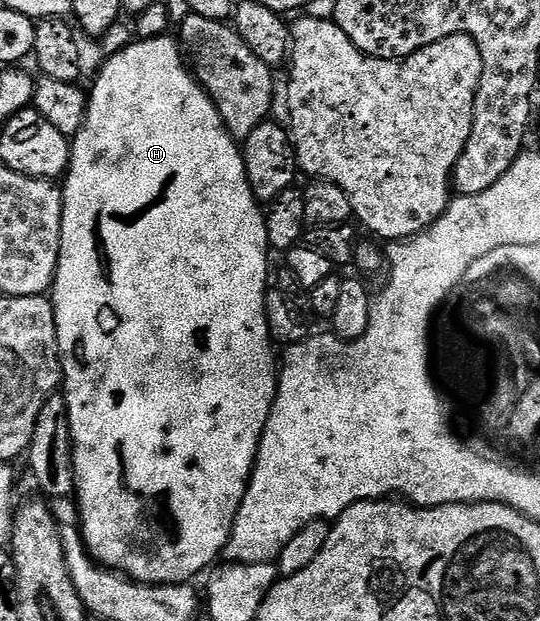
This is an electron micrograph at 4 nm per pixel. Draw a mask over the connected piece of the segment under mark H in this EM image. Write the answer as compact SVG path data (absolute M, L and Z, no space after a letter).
M170 36L154 37L148 41L139 39L132 43L128 49L121 50L103 64L103 69L98 77L94 78L89 89L89 102L87 104L87 118L81 131L71 141L71 162L62 182L63 191L63 226L61 227L61 255L59 266L55 272L53 286L53 304L55 307L55 326L59 340L59 357L63 360L63 383L67 406L69 407L69 423L71 424L71 442L73 443L73 463L75 464L75 492L79 497L79 521L83 535L83 544L87 552L99 562L100 565L126 573L133 581L141 581L144 585L182 585L190 582L199 572L210 570L220 560L223 549L227 546L229 535L233 531L233 523L237 519L237 511L245 499L247 484L251 482L251 472L255 466L255 456L261 443L261 435L267 426L275 396L279 393L280 370L277 368L277 353L273 348L269 323L265 315L267 302L267 219L261 203L253 195L249 187L249 179L243 162L243 151L240 142L232 137L231 132L225 127L217 107L212 103L211 97L204 91L202 85L195 80L192 70L185 64L184 54L180 46L171 42Z

